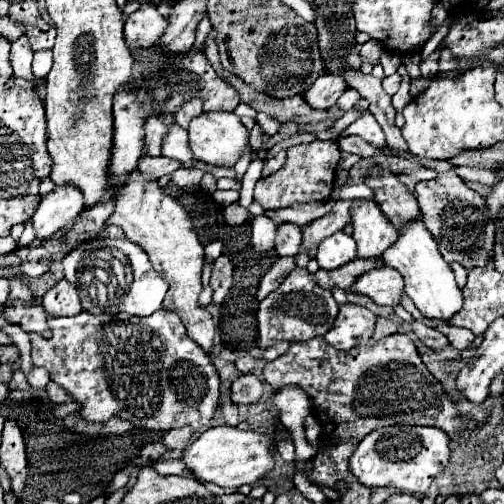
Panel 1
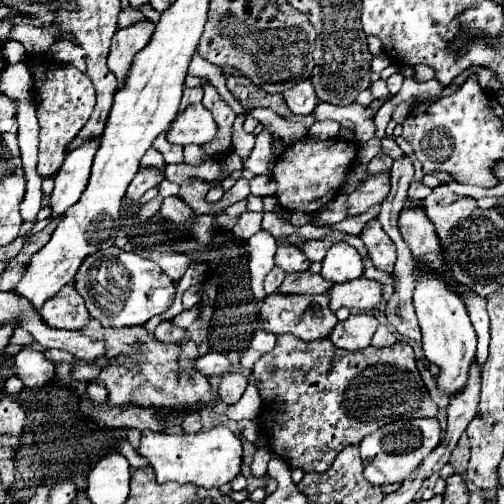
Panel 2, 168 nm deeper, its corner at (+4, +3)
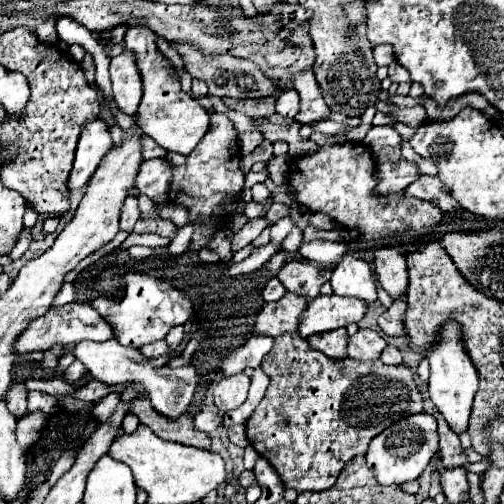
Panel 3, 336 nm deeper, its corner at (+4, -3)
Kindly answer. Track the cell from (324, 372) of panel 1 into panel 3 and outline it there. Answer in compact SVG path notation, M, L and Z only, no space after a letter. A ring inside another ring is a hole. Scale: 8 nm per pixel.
M296 332L274 338L272 350L262 360L262 370L268 374L270 384L266 396L246 420L246 436L254 450L274 466L284 488L296 492L320 492L332 488L344 464L350 458L364 454L370 440L388 428L390 420L422 412L422 396L414 384L410 368L386 366L380 360L332 360L320 350L314 350L308 340L300 338Z

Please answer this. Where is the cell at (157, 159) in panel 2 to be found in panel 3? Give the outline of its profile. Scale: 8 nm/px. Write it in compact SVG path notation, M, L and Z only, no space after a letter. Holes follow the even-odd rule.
M152 158L140 164L134 186L156 204L162 204L168 200L170 182L172 182L172 166L168 164L168 160Z

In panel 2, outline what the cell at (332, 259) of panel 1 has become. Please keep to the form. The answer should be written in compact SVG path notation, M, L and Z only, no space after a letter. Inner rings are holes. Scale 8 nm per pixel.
M334 242L322 260L322 276L332 282L346 282L362 276L362 258L348 242Z

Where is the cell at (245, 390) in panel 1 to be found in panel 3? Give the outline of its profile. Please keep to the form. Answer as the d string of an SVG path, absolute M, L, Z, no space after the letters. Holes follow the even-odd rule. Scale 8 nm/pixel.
M246 374L222 378L214 388L214 404L218 406L220 412L230 412L242 406L242 402L248 396L248 386L250 386L250 378Z

